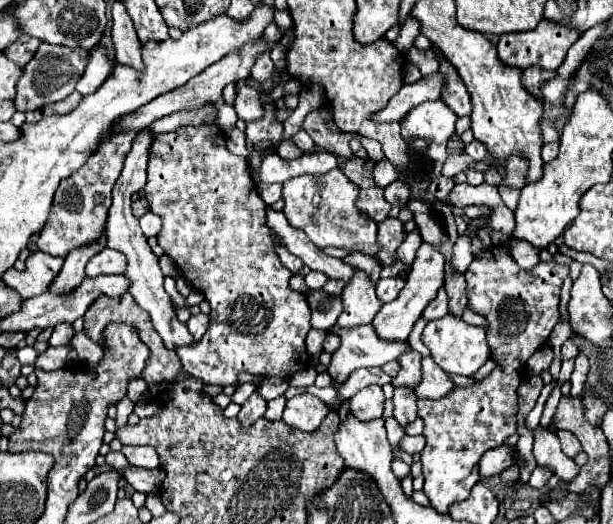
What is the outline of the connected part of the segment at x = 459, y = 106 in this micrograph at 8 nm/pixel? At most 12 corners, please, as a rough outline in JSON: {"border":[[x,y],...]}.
{"border":[[441,67],[449,73],[449,89],[443,101],[459,117],[471,115],[471,99],[455,69]]}

